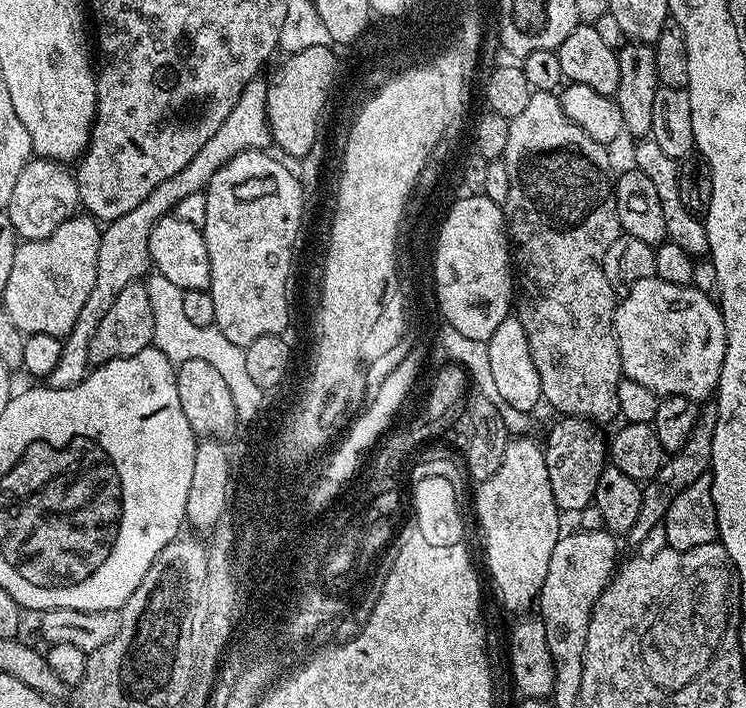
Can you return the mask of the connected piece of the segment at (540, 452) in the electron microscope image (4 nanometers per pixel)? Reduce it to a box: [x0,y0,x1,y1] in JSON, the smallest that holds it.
[475,438,562,614]

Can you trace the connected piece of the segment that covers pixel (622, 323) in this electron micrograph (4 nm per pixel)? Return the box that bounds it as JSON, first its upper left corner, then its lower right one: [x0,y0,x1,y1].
[614,275,726,402]

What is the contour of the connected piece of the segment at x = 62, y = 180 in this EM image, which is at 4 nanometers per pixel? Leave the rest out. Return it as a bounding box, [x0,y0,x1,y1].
[6,158,81,241]

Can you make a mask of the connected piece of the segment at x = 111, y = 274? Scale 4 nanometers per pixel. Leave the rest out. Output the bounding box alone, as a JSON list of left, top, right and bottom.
[46,79,270,387]

